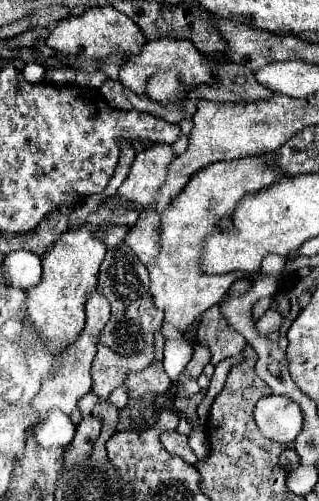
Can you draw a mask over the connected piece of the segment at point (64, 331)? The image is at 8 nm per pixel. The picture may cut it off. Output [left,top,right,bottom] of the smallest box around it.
[24,224,110,354]

